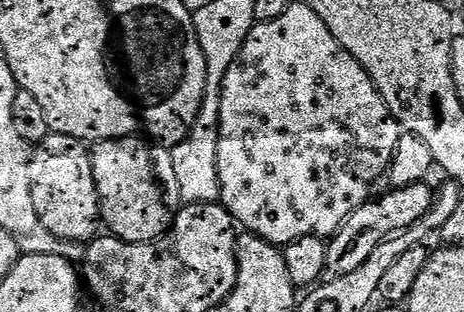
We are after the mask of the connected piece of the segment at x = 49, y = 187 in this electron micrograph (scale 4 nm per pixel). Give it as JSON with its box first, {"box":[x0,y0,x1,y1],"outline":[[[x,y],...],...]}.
{"box":[31,133,103,243],"outline":[[[50,133],[31,163],[31,190],[37,219],[57,239],[90,243],[100,236],[103,216],[93,179],[91,149],[69,135]]]}

